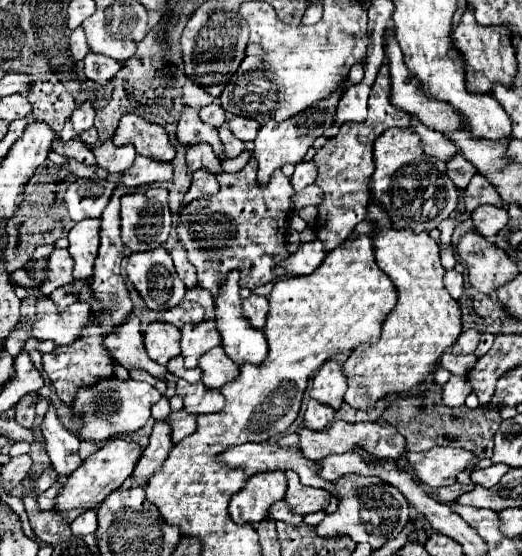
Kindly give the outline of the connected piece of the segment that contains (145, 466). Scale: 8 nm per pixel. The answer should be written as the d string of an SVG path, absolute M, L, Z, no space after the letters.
M167 421L155 423L149 447L141 453L141 459L139 459L133 475L149 479L157 469L163 467L163 463L165 463L165 459L167 459L171 449L173 449L173 443L171 443Z

